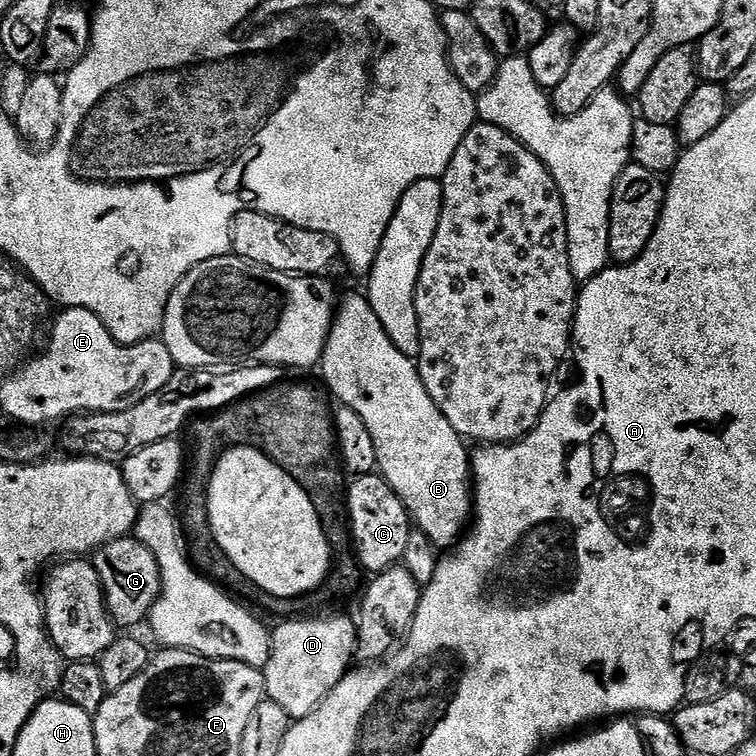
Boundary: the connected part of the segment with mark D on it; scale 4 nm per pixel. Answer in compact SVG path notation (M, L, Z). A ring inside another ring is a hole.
M316 616L311 618L288 618L270 632L272 649L268 664L262 671L267 699L278 702L282 710L293 721L306 718L326 697L342 682L342 678L353 667L354 657L357 655L356 626L357 621L348 616Z

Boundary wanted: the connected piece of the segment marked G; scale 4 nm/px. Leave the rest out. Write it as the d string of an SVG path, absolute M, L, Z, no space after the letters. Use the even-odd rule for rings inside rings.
M129 534L95 549L94 563L104 587L104 601L108 603L108 613L113 621L124 630L131 629L128 628L131 624L143 625L160 596L160 567L154 554L134 535Z

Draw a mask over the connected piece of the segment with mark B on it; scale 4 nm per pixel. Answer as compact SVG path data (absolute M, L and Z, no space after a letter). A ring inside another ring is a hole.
M367 295L348 296L345 300L343 297L339 301L332 317L332 328L328 331L324 352L320 355L318 368L319 371L324 371L324 380L328 383L329 390L340 399L339 403L343 407L354 410L354 414L358 414L358 418L362 418L362 422L366 422L366 430L370 430L370 438L374 438L374 454L376 455L376 466L379 475L384 477L385 482L394 490L394 494L398 494L398 498L404 503L404 509L408 511L411 523L419 531L424 532L429 542L437 549L451 549L463 537L474 515L474 481L472 478L470 448L464 437L456 433L454 426L450 426L450 422L446 422L446 414L442 414L442 410L438 410L438 406L434 406L434 398L430 398L430 394L426 394L426 386L422 386L417 361L411 356L402 354L402 350L398 350L398 346L394 346L394 342L390 342L386 330L382 330L382 322L378 322L378 314L374 314L374 310L370 306Z

